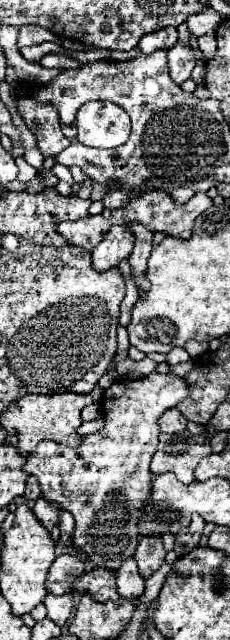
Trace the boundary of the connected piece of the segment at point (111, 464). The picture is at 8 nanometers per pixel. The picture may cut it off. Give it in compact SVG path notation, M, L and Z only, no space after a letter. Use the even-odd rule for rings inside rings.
M150 373L150 375L146 375L146 377L140 377L140 379L120 379L120 381L116 381L112 387L108 387L106 391L104 391L104 397L102 397L102 409L104 409L104 417L106 417L106 427L100 431L100 433L92 433L92 435L86 435L84 439L82 439L82 445L80 447L68 447L68 445L62 445L62 443L54 443L54 441L42 441L38 447L36 447L36 451L34 453L30 453L28 455L28 459L26 459L26 465L24 465L24 471L28 473L28 475L34 475L36 479L38 479L38 483L40 483L40 487L42 487L42 497L46 497L48 501L56 501L56 503L60 503L60 507L64 509L64 511L70 511L72 515L74 515L74 519L76 519L76 529L74 529L74 535L72 535L72 539L74 539L74 547L76 549L80 549L82 553L86 553L86 557L88 557L88 561L92 561L92 565L94 567L108 567L108 569L112 569L112 571L116 571L118 567L120 567L120 563L126 559L126 557L130 557L132 553L134 553L134 549L136 549L136 545L138 545L138 529L136 529L136 523L138 523L138 517L134 517L134 513L138 511L138 509L142 509L144 507L144 501L146 501L146 497L150 495L150 459L152 459L152 455L156 453L156 445L158 445L158 417L166 411L166 409L172 409L172 407L176 407L182 399L186 399L188 397L188 385L186 385L186 381L182 379L182 377L166 377L166 375L160 375L160 373Z

